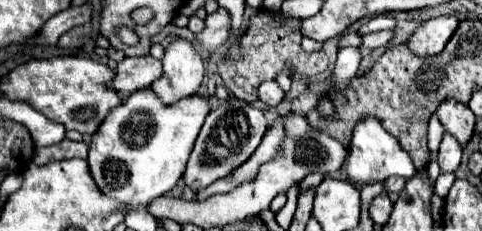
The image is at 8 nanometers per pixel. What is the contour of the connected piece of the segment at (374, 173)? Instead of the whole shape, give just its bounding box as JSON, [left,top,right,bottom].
[345,116,415,184]

